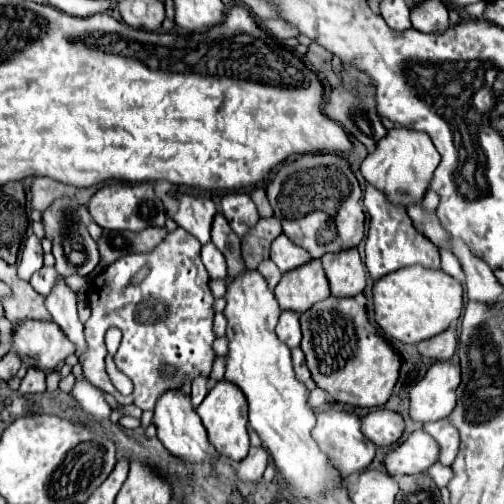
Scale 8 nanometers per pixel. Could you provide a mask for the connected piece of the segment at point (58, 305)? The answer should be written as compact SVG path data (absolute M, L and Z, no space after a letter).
M59 280L53 288L53 292L45 298L45 306L49 314L53 316L53 322L59 324L59 328L65 332L65 336L77 346L77 356L81 356L87 350L83 324L77 318L77 304L75 294L67 288L63 280Z

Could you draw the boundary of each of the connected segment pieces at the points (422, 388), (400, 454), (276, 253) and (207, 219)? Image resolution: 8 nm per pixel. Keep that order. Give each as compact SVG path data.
M451 360L435 362L425 378L409 392L409 414L415 422L447 418L455 408L455 390L461 382L461 368Z
M417 430L409 434L405 442L385 454L385 470L391 476L421 474L437 462L437 454L437 442L425 430Z
M281 234L279 238L273 240L271 244L271 260L277 264L277 268L281 272L289 272L293 268L303 266L305 262L311 260L311 256L307 254L305 248L299 248L297 244L293 244L285 234Z
M177 194L179 208L175 212L167 212L169 218L177 222L177 226L191 232L201 244L211 240L211 222L217 214L217 206L209 198L197 198L193 194Z

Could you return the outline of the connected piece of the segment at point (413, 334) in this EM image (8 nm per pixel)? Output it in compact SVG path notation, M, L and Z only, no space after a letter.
M423 266L403 268L383 276L373 286L375 320L387 338L395 338L403 344L419 344L451 326L461 316L463 286L445 274L443 270L427 270Z

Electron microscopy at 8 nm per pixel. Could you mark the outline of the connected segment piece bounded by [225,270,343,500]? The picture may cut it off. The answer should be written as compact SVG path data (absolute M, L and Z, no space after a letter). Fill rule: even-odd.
M251 270L229 282L225 298L229 338L225 380L243 390L249 402L249 424L259 434L263 448L267 448L277 472L293 488L295 496L305 496L307 500L321 498L325 492L337 488L343 478L339 478L339 470L311 436L317 416L309 404L309 390L295 378L291 350L275 336L281 308L263 276Z

